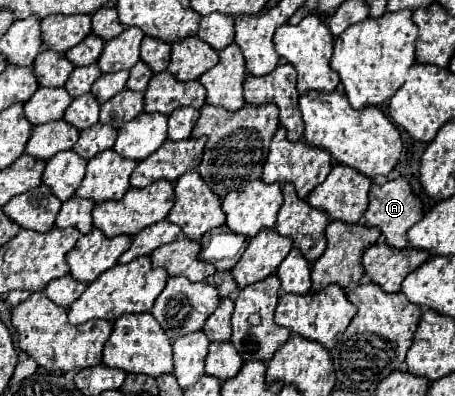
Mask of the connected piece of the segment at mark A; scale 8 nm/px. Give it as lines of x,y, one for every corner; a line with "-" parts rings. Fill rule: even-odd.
398,176
396,180
388,180
382,186
372,186
370,188
370,204
364,214
364,224
378,226
386,238
386,242
394,248
404,248
406,246
406,232
412,224
416,224
424,216
422,210
422,200
412,192
410,182
404,176

